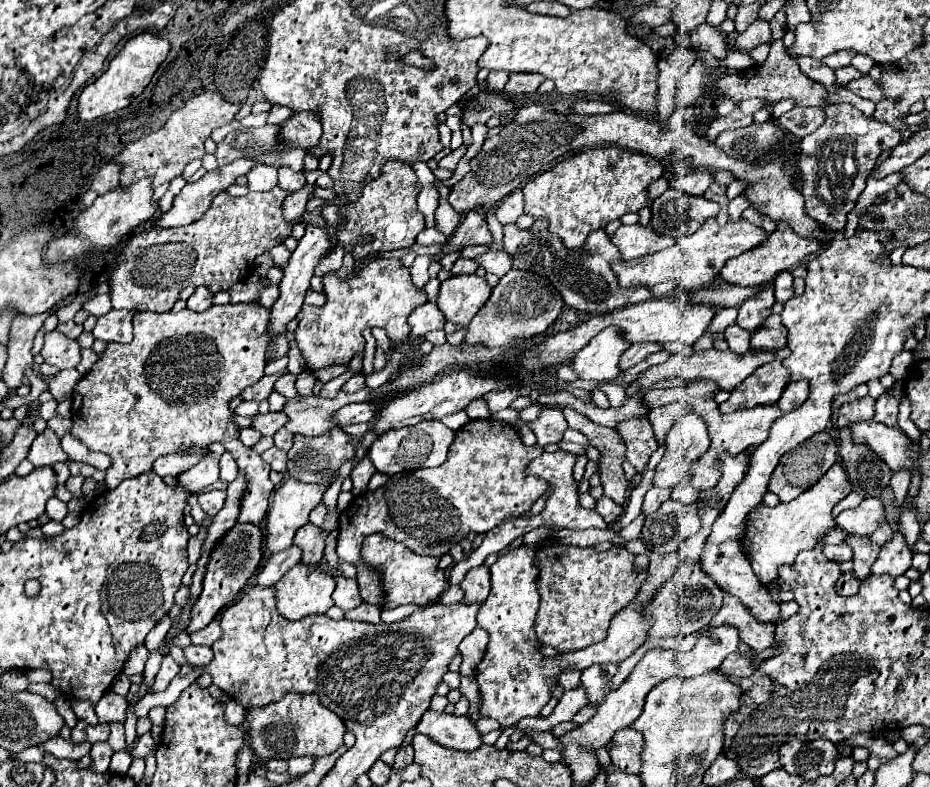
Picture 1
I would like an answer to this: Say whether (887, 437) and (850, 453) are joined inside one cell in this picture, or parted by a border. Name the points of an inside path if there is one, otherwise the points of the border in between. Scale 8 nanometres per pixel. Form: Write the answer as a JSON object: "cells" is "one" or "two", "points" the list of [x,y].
{"cells":"two","points":[[846,426],[850,430],[851,437],[856,444],[864,444],[864,446],[870,447],[894,472]]}

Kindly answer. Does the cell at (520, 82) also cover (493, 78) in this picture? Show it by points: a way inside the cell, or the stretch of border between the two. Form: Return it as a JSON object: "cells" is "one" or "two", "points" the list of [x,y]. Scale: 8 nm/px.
{"cells":"two","points":[[502,94],[506,82],[508,81],[508,76],[510,74]]}

